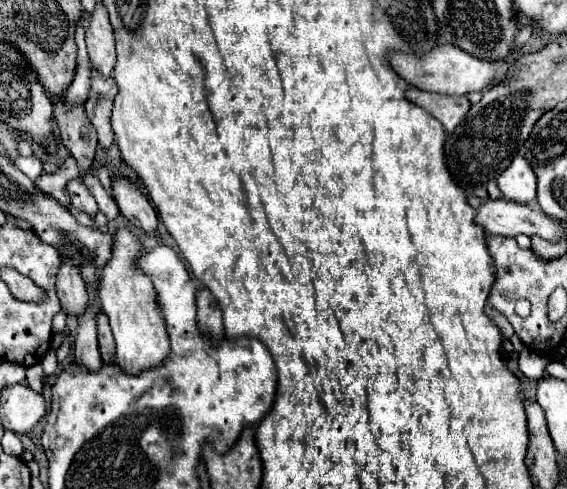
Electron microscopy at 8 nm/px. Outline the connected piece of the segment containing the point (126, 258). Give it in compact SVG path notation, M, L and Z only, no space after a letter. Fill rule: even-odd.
M118 229L114 235L114 251L112 259L102 271L100 277L100 303L102 311L110 319L110 327L116 339L116 365L128 373L128 375L140 375L146 369L154 369L166 361L170 355L170 343L166 335L166 325L156 309L156 291L152 289L152 283L146 275L132 269L134 259L144 253L138 239L132 235L130 229Z

